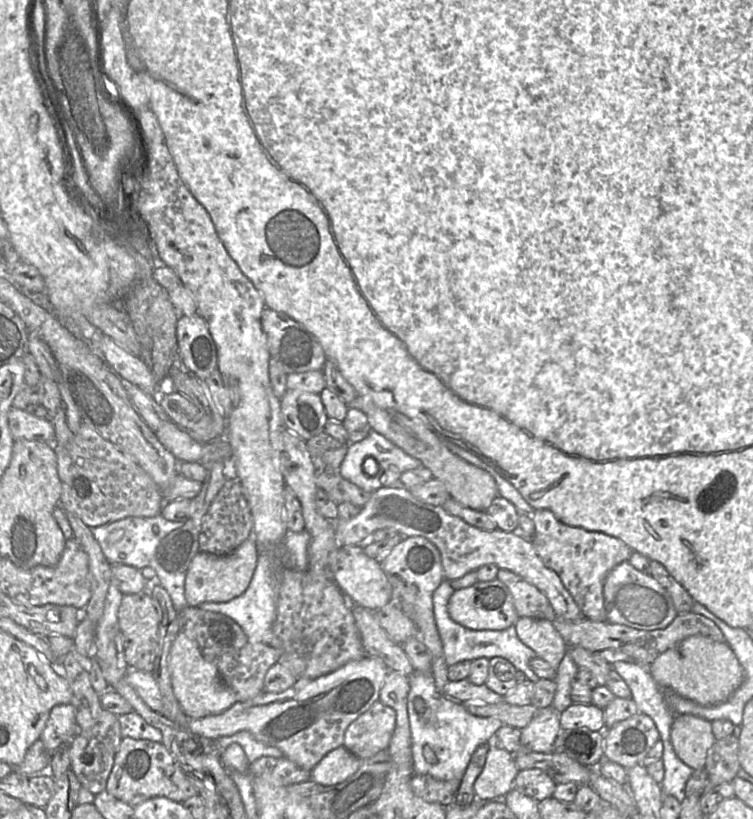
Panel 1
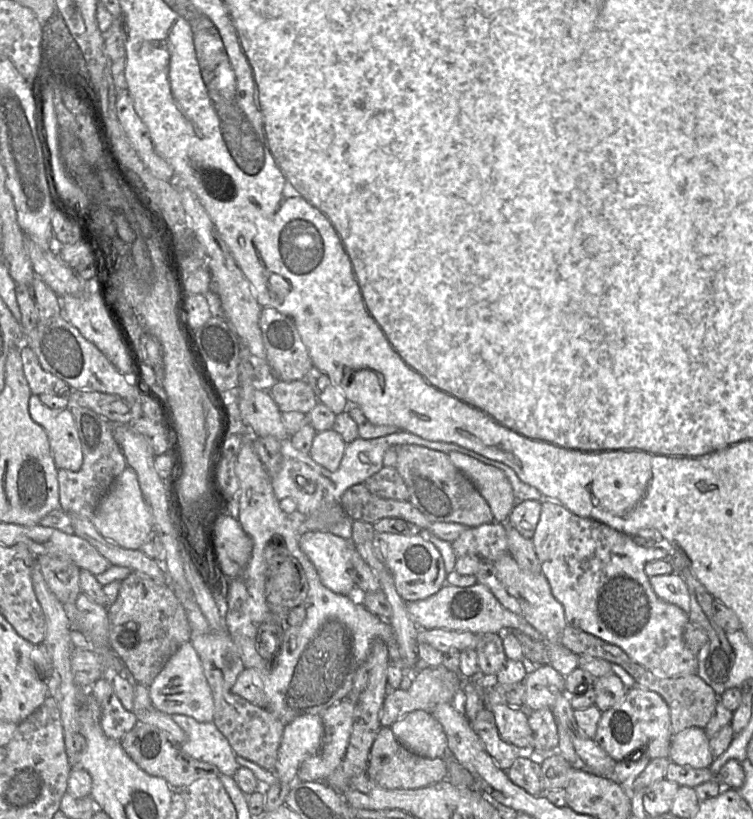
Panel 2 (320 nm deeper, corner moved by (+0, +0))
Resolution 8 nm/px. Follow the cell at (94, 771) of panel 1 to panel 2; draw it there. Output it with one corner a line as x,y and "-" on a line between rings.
109,675
99,678
92,685
91,693
101,707
101,727
105,735
120,741
138,722
136,715
123,707

